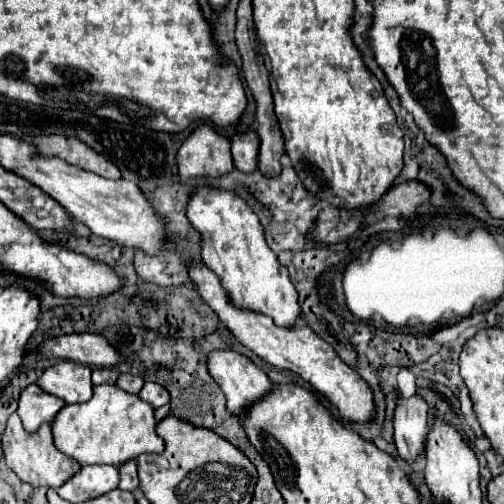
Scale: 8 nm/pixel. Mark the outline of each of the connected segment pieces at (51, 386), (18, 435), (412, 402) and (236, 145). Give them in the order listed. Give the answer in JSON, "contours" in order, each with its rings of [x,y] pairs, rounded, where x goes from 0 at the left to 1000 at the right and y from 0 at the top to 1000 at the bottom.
{"contours":[[[[117,716],[81,740],[73,764],[129,800],[169,800],[185,784],[181,728],[145,716]]],[[[26,819],[14,835],[14,851],[6,859],[6,899],[14,911],[14,927],[30,935],[30,942],[65,962],[65,966],[105,966],[117,970],[137,946],[145,946],[157,935],[157,919],[121,895],[109,891],[105,883],[105,863],[101,863],[101,843],[81,843],[69,859],[50,859],[42,847],[42,831],[34,819]]],[[[835,788],[792,792],[780,831],[784,887],[804,919],[819,919],[843,895],[851,855],[851,812]]],[[[506,260],[486,268],[466,268],[458,276],[458,304],[462,323],[482,343],[502,343],[510,335],[510,308],[514,308],[514,272]]]]}

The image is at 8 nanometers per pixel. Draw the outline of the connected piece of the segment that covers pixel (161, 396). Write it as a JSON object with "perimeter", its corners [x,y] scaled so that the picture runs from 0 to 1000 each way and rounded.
{"perimeter":[[[288,756],[284,772],[276,776],[276,788],[280,788],[284,796],[300,800],[308,812],[335,800],[335,780],[331,780],[331,772],[319,768],[319,764],[312,764],[312,760],[300,760],[300,756]]]}

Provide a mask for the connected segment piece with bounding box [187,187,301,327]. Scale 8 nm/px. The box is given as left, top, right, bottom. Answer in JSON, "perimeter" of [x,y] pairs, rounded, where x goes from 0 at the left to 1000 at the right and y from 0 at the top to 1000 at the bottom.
{"perimeter":[[[395,371],[375,399],[371,431],[399,462],[399,510],[407,526],[435,550],[442,573],[454,585],[454,597],[470,605],[470,613],[498,613],[538,629],[546,645],[581,649],[597,629],[589,573],[573,558],[569,534],[530,490],[522,450],[498,411],[458,379]]]}

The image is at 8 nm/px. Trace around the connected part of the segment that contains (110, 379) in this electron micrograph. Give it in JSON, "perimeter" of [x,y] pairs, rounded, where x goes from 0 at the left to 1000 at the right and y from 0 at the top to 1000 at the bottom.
{"perimeter":[[[185,732],[185,764],[228,760],[232,748],[236,748],[236,736],[228,732]]]}

